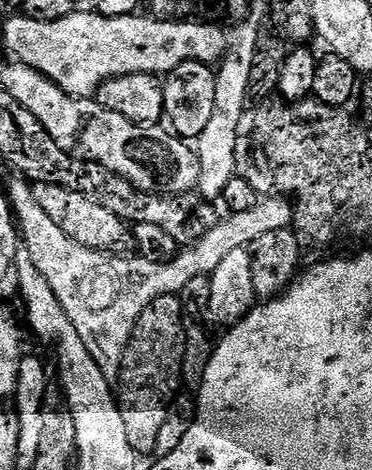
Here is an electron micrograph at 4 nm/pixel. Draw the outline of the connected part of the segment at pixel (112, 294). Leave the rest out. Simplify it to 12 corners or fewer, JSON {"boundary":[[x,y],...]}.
{"boundary":[[283,196],[224,217],[173,260],[93,251],[40,207],[27,255],[108,382],[141,313],[286,231]]}

